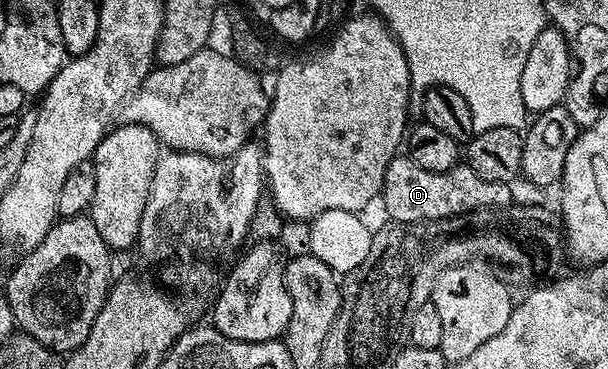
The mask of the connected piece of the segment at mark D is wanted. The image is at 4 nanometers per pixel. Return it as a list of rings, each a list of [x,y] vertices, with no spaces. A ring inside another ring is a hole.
[[[398,154],[387,166],[380,199],[385,200],[385,212],[390,221],[399,224],[419,224],[426,220],[449,220],[464,212],[478,212],[481,208],[507,208],[514,203],[510,185],[487,182],[479,178],[468,163],[458,162],[451,170],[432,172],[415,166],[407,154]]]

